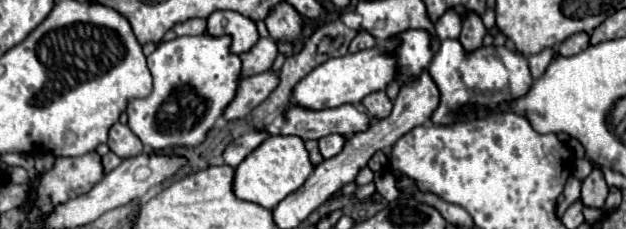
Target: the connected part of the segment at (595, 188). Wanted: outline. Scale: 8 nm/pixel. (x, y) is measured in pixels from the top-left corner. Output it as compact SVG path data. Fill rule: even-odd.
M593 170L585 180L583 180L583 188L581 188L581 202L589 208L603 208L605 198L609 194L607 182L603 178L601 170Z

